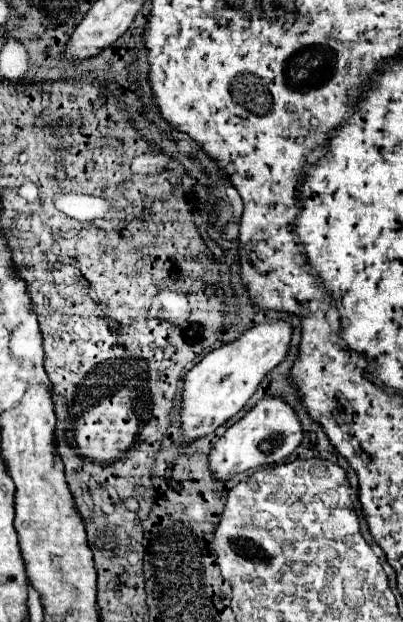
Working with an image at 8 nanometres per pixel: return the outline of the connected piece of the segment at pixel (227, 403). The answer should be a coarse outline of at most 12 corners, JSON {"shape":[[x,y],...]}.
{"shape":[[267,321],[213,349],[181,391],[185,443],[237,415],[289,349]]}

